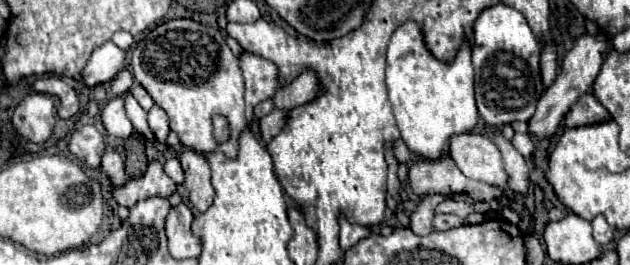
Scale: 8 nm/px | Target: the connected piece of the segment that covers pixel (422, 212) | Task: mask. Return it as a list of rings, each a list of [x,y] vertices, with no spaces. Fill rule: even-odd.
[[[444,194],[426,196],[426,198],[420,202],[420,206],[412,212],[412,216],[410,216],[410,230],[416,232],[418,236],[426,236],[428,232],[432,232],[434,208],[436,208],[436,204],[440,204],[442,200],[446,200]]]

